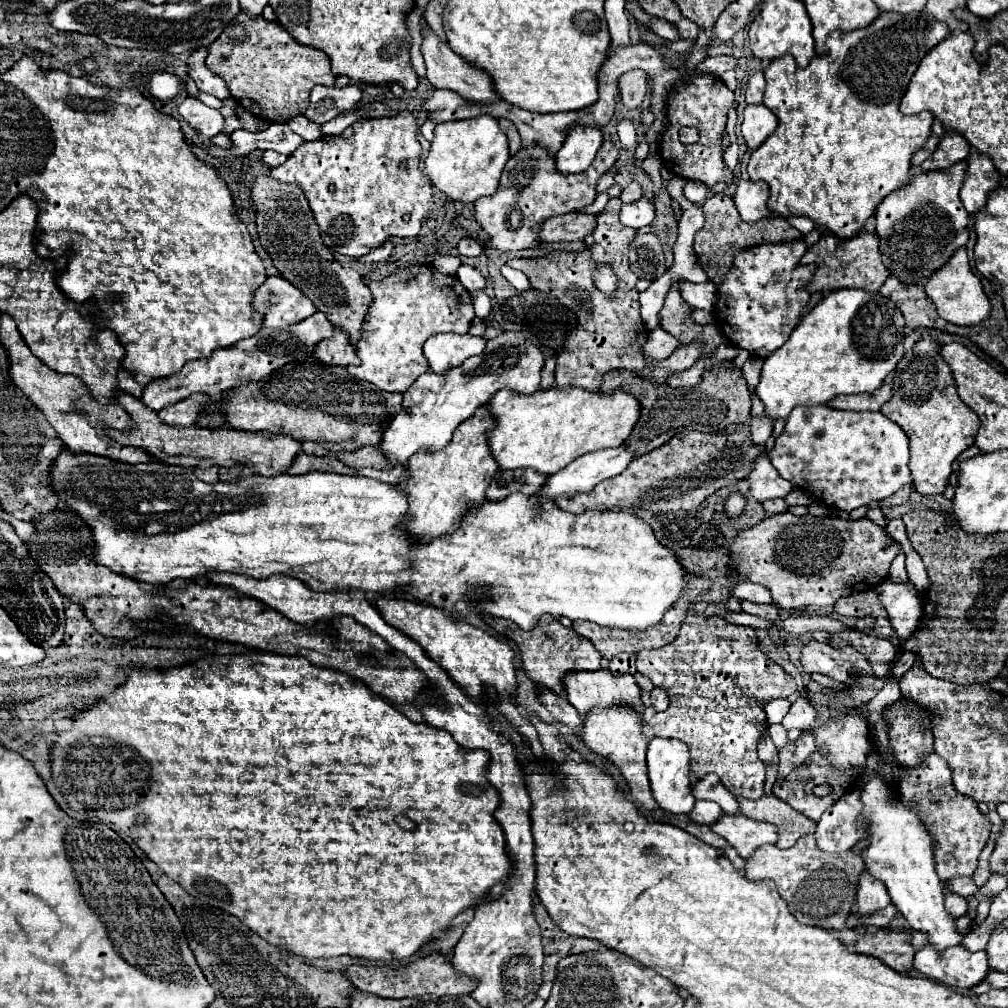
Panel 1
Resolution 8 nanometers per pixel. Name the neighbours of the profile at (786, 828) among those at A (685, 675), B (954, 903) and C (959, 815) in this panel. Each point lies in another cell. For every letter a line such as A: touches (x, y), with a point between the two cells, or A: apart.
A: touches (750, 799)
B: apart
C: apart

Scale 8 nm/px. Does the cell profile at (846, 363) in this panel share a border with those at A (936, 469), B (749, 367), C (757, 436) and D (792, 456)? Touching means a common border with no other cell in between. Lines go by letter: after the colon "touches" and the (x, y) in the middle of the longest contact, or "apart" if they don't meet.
A: touches (898, 361)
B: touches (759, 375)
C: touches (769, 418)
D: touches (804, 405)

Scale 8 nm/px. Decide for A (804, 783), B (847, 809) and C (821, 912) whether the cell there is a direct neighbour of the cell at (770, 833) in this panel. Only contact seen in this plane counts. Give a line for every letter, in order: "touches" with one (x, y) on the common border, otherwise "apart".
A: apart
B: apart
C: touches (758, 848)

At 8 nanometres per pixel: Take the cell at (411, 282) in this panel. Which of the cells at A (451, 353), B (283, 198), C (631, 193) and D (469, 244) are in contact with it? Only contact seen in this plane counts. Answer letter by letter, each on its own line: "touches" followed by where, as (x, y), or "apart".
A: touches (433, 335)
B: touches (366, 312)
C: apart
D: apart

